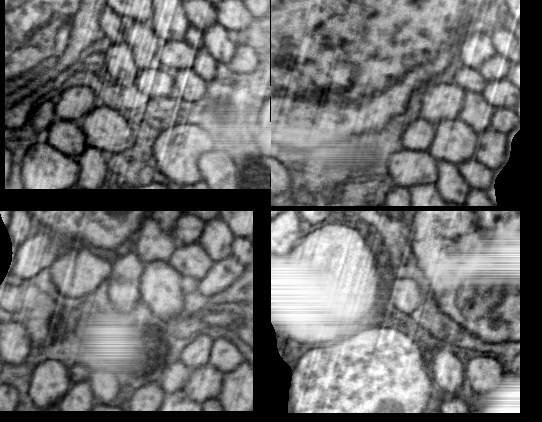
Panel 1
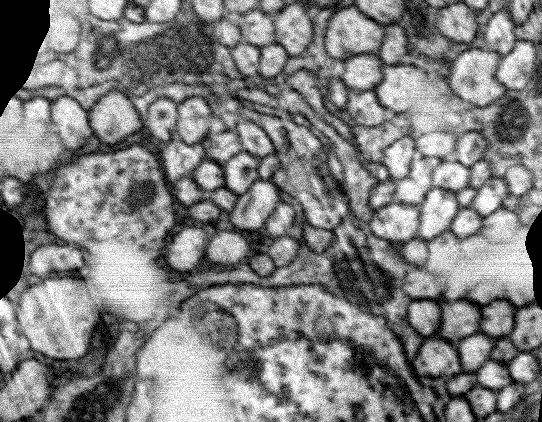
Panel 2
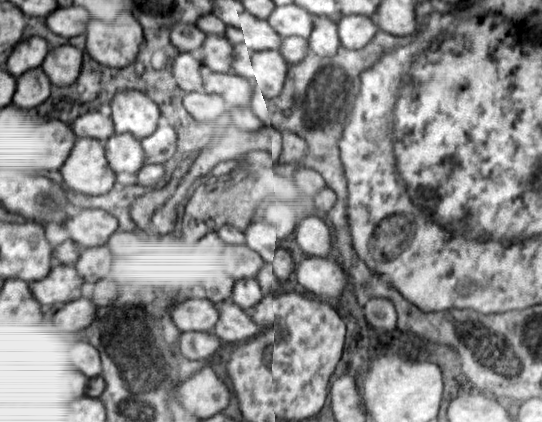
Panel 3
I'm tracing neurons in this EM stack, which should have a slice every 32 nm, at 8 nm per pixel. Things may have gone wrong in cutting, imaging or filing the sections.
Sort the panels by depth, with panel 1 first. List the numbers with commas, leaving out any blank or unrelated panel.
1, 2, 3

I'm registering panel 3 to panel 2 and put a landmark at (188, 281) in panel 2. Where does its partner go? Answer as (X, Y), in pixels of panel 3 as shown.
(349, 269)

